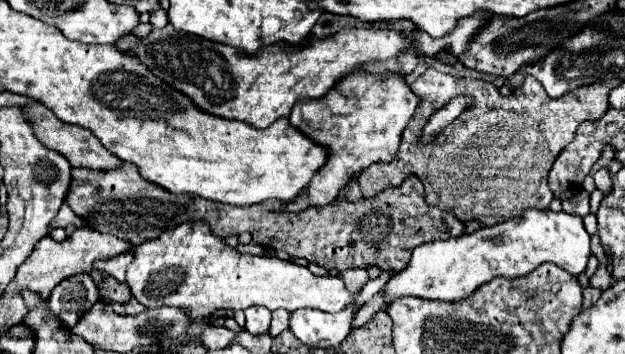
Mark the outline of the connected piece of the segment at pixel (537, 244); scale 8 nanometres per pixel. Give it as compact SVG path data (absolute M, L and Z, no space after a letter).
M531 208L519 220L507 220L443 242L421 244L415 248L407 268L393 274L381 292L385 306L405 296L459 302L493 278L521 278L545 262L563 268L571 276L579 276L585 272L589 256L589 234L579 216Z

